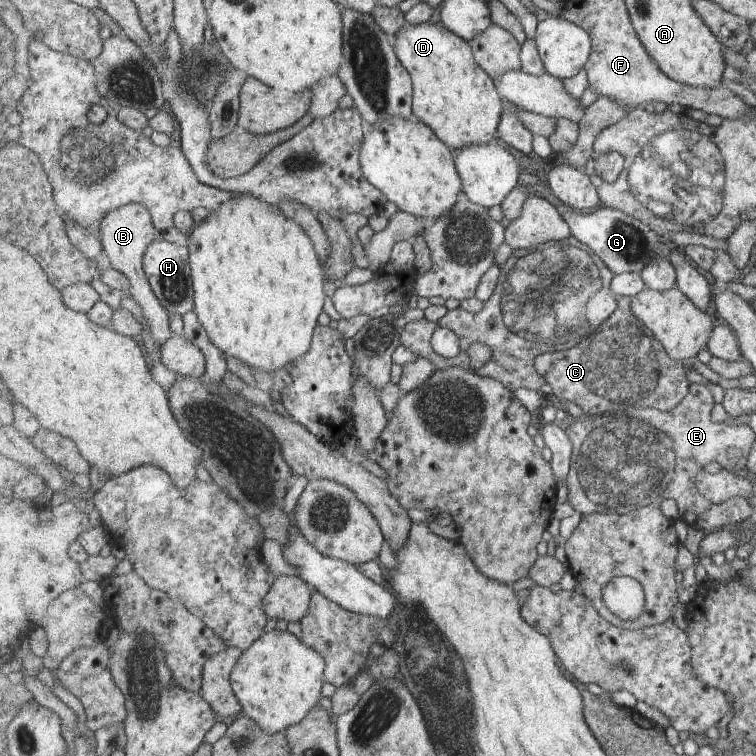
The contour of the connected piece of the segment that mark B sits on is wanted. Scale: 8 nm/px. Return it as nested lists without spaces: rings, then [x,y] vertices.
[[[127,203],[116,208],[101,221],[98,234],[104,250],[104,261],[128,276],[131,286],[129,293],[132,294],[133,305],[142,311],[141,315],[145,318],[144,320],[151,331],[150,336],[158,343],[159,350],[161,350],[164,342],[174,334],[169,326],[170,313],[155,296],[152,284],[149,282],[144,269],[144,256],[149,245],[162,238],[161,231],[152,221],[149,208],[141,203]]]

